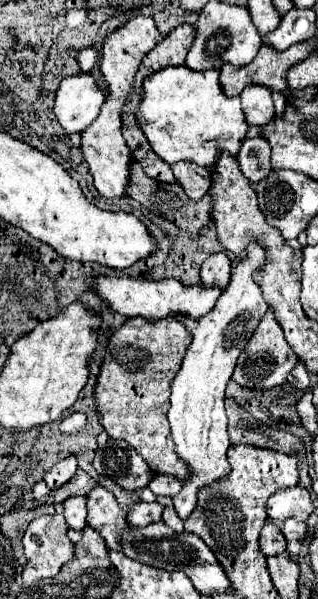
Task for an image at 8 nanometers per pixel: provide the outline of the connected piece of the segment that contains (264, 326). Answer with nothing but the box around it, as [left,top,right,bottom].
[233,308,299,390]

